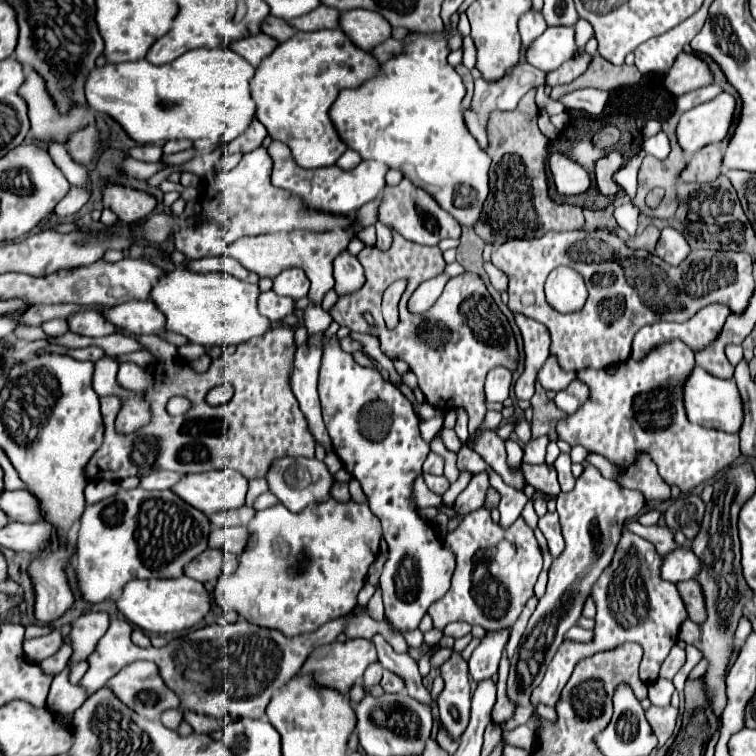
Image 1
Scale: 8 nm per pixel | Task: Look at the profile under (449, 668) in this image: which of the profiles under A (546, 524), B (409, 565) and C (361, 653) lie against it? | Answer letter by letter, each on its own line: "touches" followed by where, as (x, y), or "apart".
A: apart
B: apart
C: apart

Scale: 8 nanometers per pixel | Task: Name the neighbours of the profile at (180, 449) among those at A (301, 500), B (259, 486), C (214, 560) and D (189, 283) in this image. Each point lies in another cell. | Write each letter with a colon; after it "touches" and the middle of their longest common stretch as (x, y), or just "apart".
A: touches (286, 456)
B: touches (255, 478)
C: apart
D: touches (252, 337)

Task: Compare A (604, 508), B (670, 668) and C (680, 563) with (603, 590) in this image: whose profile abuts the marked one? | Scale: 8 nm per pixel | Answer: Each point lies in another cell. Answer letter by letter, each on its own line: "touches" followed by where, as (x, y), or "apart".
A: touches (543, 675)
B: touches (664, 660)
C: touches (660, 573)

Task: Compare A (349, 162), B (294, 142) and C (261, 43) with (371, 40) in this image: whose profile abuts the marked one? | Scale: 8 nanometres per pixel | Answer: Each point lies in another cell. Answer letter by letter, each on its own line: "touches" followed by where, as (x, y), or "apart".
A: apart
B: touches (352, 42)
C: apart

